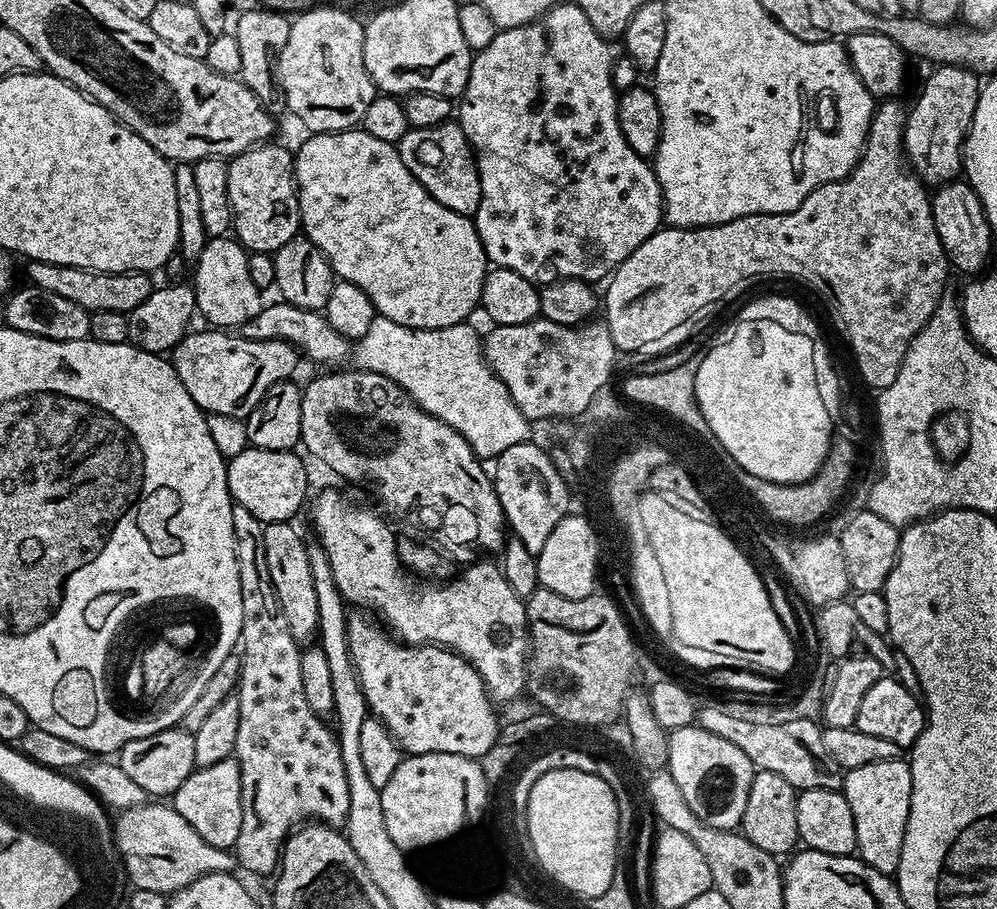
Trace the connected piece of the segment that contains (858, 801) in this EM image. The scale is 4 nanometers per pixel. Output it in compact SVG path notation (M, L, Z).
M907 759L887 760L886 762L870 762L870 766L850 768L844 774L842 789L846 802L850 802L850 814L854 814L854 830L856 831L856 852L859 859L869 864L874 870L895 873L902 858L902 842L908 825L910 802L912 801L912 769Z

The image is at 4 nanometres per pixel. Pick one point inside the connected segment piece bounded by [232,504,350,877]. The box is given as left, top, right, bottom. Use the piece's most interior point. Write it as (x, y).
(291, 769)

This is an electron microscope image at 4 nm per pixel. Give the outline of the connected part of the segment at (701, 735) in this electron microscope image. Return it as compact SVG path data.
M699 726L674 728L668 732L669 756L666 771L678 782L682 798L706 822L715 828L739 829L742 810L750 795L750 782L754 771L750 758L726 738L710 734Z

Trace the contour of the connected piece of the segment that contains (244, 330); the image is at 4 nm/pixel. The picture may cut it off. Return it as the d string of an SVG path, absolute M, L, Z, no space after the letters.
M283 302L265 303L250 322L242 322L238 334L247 340L254 342L266 342L267 340L284 340L287 344L293 344L305 357L317 360L326 366L340 366L343 360L347 361L352 355L353 345L324 317L323 311L310 308L299 308L293 304Z

